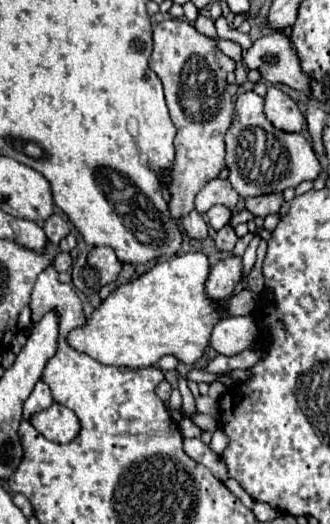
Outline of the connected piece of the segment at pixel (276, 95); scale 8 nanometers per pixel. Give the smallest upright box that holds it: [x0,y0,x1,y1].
[264,86,304,132]

